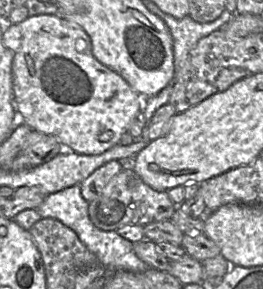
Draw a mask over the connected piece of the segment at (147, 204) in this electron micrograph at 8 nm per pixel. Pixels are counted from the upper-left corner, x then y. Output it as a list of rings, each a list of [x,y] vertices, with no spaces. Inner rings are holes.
[[[123,167],[96,198],[88,202],[88,213],[96,227],[113,231],[126,224],[144,226],[150,222],[171,220],[177,206],[171,201],[166,191],[152,188],[133,168]]]

